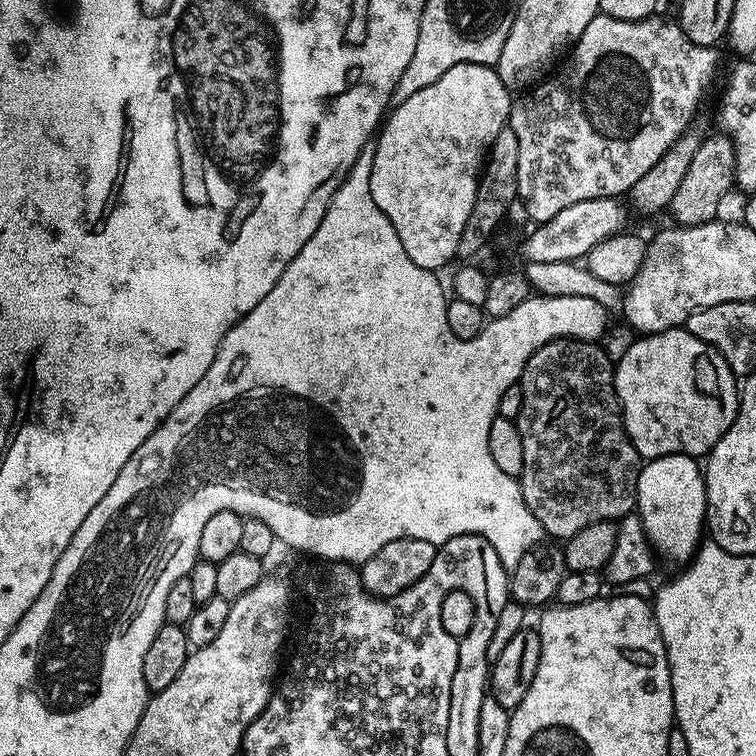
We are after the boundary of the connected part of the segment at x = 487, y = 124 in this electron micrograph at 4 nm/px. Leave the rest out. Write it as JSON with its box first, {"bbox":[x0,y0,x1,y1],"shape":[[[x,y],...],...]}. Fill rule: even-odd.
{"bbox":[370,64,513,270],"shape":[[[459,64],[450,66],[438,82],[430,82],[430,86],[418,90],[418,94],[410,94],[406,102],[396,104],[387,113],[374,140],[376,153],[370,170],[370,194],[378,210],[390,218],[390,226],[394,226],[402,242],[402,250],[406,250],[414,266],[441,270],[452,259],[457,259],[459,242],[474,209],[476,187],[481,181],[486,157],[498,132],[508,123],[513,99],[513,93],[504,85],[495,67]]]}

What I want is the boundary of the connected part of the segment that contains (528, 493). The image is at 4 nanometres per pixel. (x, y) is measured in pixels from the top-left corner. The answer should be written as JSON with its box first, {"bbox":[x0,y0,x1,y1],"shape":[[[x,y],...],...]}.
{"bbox":[515,340,642,538],"shape":[[[552,340],[533,354],[530,362],[526,362],[524,373],[521,374],[518,383],[522,390],[522,410],[516,415],[515,421],[518,426],[518,434],[522,434],[522,462],[524,463],[522,474],[518,479],[522,498],[526,498],[526,506],[530,510],[530,514],[534,514],[534,518],[538,518],[538,522],[544,527],[545,533],[552,538],[567,538],[578,534],[578,530],[582,530],[594,522],[602,522],[603,520],[616,522],[621,516],[629,515],[636,507],[636,483],[640,477],[642,457],[636,452],[636,447],[632,445],[632,439],[624,428],[620,402],[616,398],[614,364],[613,361],[609,360],[605,349],[599,343],[586,340]]]}

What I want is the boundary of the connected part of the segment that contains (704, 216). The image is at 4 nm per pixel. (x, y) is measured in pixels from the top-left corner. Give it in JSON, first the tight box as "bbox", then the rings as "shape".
{"bbox":[670,134,736,228],"shape":[[[726,134],[720,136],[707,136],[701,139],[698,146],[698,154],[694,154],[690,162],[690,170],[686,173],[686,178],[682,178],[682,186],[678,186],[678,194],[674,194],[670,205],[670,213],[677,225],[689,228],[699,224],[708,224],[721,215],[720,203],[728,196],[728,191],[733,191],[736,179],[736,151],[732,145],[732,140]]]}

